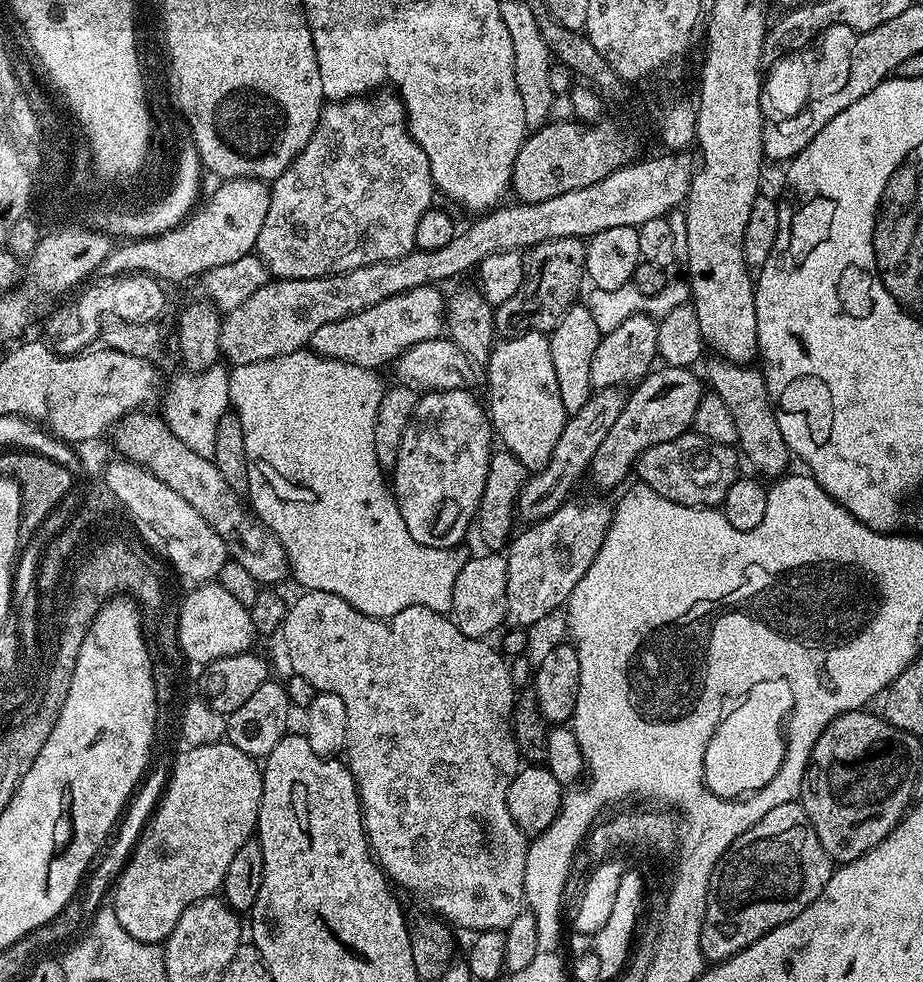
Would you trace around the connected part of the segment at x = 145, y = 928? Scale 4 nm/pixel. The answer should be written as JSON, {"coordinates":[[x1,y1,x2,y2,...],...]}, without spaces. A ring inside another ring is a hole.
{"coordinates":[[227,742,188,746,183,750,185,752,172,761,171,775,155,807,150,827,136,841,127,866,110,892,110,905,123,929,142,943,167,941,174,926,178,926,178,918,182,918,191,904,216,896,223,889,230,861,246,841,253,839,258,822,264,773,253,757,242,754,238,746]]}

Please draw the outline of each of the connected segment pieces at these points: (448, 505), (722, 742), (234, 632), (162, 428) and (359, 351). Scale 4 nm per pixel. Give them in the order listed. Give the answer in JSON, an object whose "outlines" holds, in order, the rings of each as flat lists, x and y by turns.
{"outlines":[[[468,388,424,392,416,401,410,426,402,434,402,446,398,450,398,462,390,476,396,505,406,522,406,530,414,534,422,546,435,548,456,548,460,540,473,527,476,511,486,486,486,474,494,451,494,429,489,421,485,405,476,401]],[[785,677,757,679,745,694,738,706,725,713,707,744,703,759,705,784,724,799,739,799,756,792,774,778,784,761,784,727,793,706,788,680]],[[204,582,197,585,179,603,178,645,181,655,203,666,220,657,229,657,249,651,258,638,253,622,250,621,248,608,222,589,218,582]],[[135,410,118,422,113,433,119,450,117,453,125,459,147,468,159,480,166,482,166,486,170,486,170,490,182,494,182,498,186,498,186,502,190,502,190,506,194,506,194,510,198,510,198,514,202,514,202,518,206,518,206,522,210,522,210,530,214,530,214,534,218,534,218,538,222,538,222,542,226,542,229,557,236,560,238,566,244,567,255,578,257,584,261,586,280,586,276,584,282,583,284,579,287,581,290,576,288,555,279,538,249,511,241,493,234,491,226,483,226,478,222,478,222,474,218,474,216,464,213,464,211,460,201,458,200,455,194,453,194,450,190,450,188,446,182,443,170,430,167,421,161,415,157,413,156,415,150,415,145,412,147,411]],[[432,284,422,285,420,288,410,289,409,292,399,293,397,296,386,298,377,305,370,306,360,313,354,313,334,324,319,327,314,331,310,343,311,351,329,356,332,360,345,360,354,366,380,370,383,364,391,365,397,356,401,356,410,346,423,340,435,340,446,328,446,296,440,293,439,287]]]}

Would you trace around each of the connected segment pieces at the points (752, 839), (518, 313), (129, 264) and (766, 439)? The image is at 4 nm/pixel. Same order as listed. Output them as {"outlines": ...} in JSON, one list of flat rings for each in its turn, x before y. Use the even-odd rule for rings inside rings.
{"outlines":[[[798,802,774,806,739,836,714,866,700,935,705,961,729,960,770,930,802,914,822,894,833,871,834,862,822,850,803,806]],[[564,237,542,241,527,249,524,281,506,302,495,305,496,331,501,337,521,336,523,332,551,333,562,322,566,310,581,299,580,287,586,284,585,241,578,237]],[[225,180,217,185,212,197,206,202,204,200,176,228,160,236,129,239,113,247,104,263,103,275,111,278,144,273,160,282,188,280,249,255,255,249,258,234,266,222,266,210,270,210,272,193,269,185,262,180]],[[712,358,708,364,708,380,712,383,709,384,711,391,716,392,718,398,722,398,722,402,726,402,726,407,734,417,734,426,738,430,736,444,743,459,745,461,748,459,757,468,755,471,761,477,783,477,789,471,790,453,786,446,786,438,782,438,782,430,778,430,776,409,772,406,763,371,756,366,735,364,723,358]]]}

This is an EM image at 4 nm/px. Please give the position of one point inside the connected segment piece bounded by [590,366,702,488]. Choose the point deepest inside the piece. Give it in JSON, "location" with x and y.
{"location":[660,407]}

